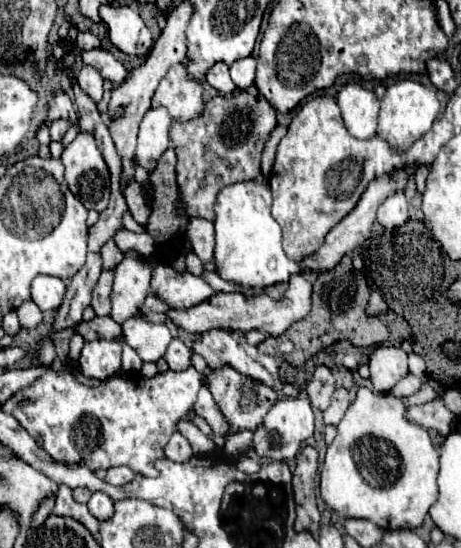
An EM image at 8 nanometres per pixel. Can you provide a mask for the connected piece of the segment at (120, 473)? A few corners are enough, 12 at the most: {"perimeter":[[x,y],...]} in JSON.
{"perimeter":[[128,466],[110,468],[104,480],[122,486],[134,480]]}

